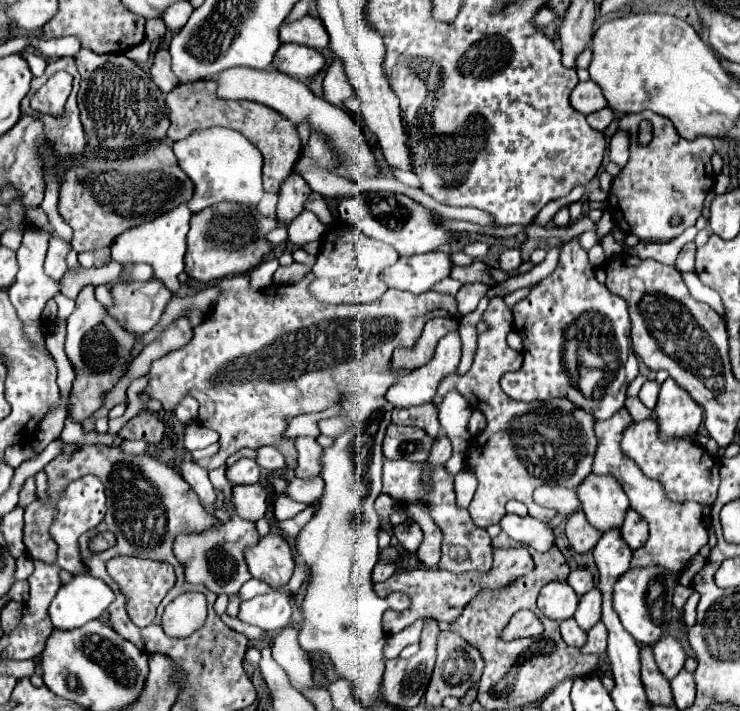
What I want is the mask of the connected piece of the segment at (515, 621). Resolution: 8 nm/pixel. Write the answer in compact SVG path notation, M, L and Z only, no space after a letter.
M518 611L502 631L504 641L514 641L522 637L538 637L542 635L542 623L532 611Z

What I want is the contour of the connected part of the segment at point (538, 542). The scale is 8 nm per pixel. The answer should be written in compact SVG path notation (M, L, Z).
M506 513L500 521L500 527L516 543L520 543L524 547L532 547L536 551L548 551L548 547L552 547L552 543L554 543L552 529L548 529L546 523L542 523L534 517L518 517L518 515Z

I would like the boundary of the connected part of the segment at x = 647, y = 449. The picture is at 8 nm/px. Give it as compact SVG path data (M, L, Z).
M640 421L632 423L632 427L624 431L622 449L630 459L638 463L638 467L644 471L646 477L658 479L664 485L668 499L678 503L696 501L708 507L714 505L716 491L720 485L720 461L714 455L710 455L702 445L680 437L664 441L654 421Z

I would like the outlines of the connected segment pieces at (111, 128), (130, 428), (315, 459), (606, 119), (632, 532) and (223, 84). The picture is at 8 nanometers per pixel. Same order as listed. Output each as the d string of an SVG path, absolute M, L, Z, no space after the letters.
M80 49L74 57L78 71L82 75L80 81L80 93L78 93L78 109L80 119L84 125L84 133L88 135L88 141L92 147L104 147L104 149L132 149L138 145L144 145L148 141L160 141L166 137L168 129L168 109L164 107L164 99L160 89L154 85L150 75L138 67L132 59L128 59L122 53L106 53L98 55L90 49Z
M144 411L144 413L132 417L120 429L122 439L144 439L148 443L160 443L162 435L164 435L164 423L152 411Z
M296 437L294 447L298 453L296 459L296 477L310 479L320 473L320 451L322 447L316 443L314 437Z
M604 107L602 111L596 111L596 113L586 115L586 119L588 119L588 125L590 125L592 129L596 129L596 131L604 131L604 129L612 123L612 119L614 119L614 111L608 109L608 107Z
M628 509L624 525L622 525L622 537L630 545L630 549L642 547L648 539L648 521L644 521L640 513Z
M232 69L232 71L224 71L224 75L216 75L216 83L218 83L218 95L222 99L248 99L248 101L256 101L262 105L268 105L272 109L276 109L278 113L284 113L284 117L288 117L290 121L294 121L296 125L304 119L310 121L312 129L320 129L324 131L324 135L332 135L332 139L336 139L336 147L340 147L340 151L344 151L344 167L342 171L346 171L352 179L362 179L362 177L372 177L378 173L378 165L374 161L374 153L368 147L360 127L352 121L352 117L340 109L330 105L328 101L324 101L322 97L316 97L306 83L300 83L298 79L284 75L280 71L248 71L248 69Z

